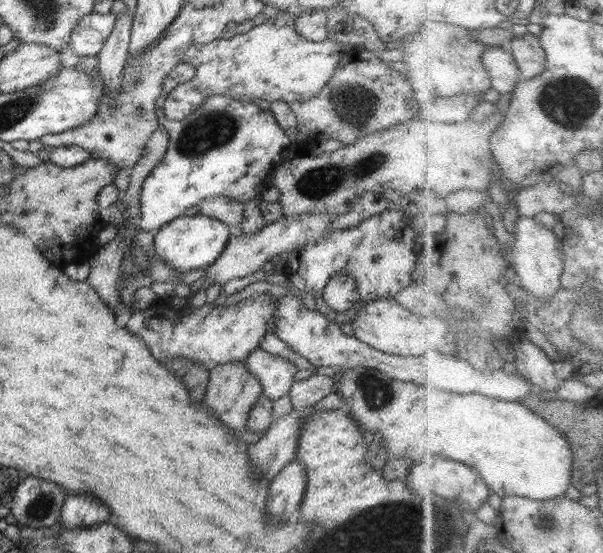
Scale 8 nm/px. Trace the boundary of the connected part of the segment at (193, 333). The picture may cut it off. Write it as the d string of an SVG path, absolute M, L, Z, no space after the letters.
M270 293L256 294L228 307L207 303L194 312L176 312L166 304L145 309L135 309L126 324L126 330L140 337L152 357L160 364L173 357L188 358L200 363L204 369L212 370L219 365L245 361L261 346L267 334L268 320L276 310L276 296Z

